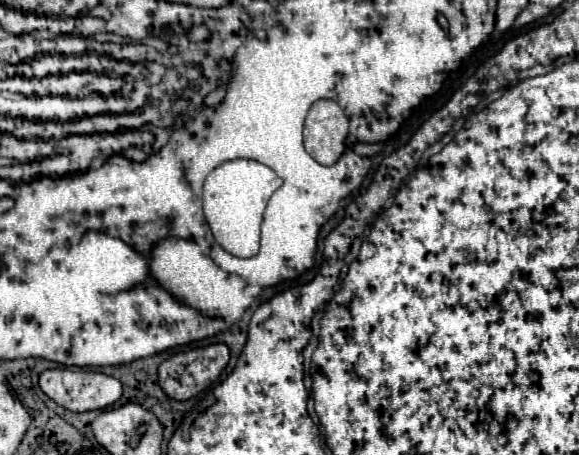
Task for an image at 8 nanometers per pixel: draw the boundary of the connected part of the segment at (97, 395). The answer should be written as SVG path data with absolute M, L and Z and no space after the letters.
M49 369L49 371L43 371L39 375L39 387L57 405L61 405L69 411L77 411L77 413L105 409L105 407L113 405L115 401L119 401L121 395L123 395L123 385L121 385L119 379L103 375L103 373L79 371L79 369Z

